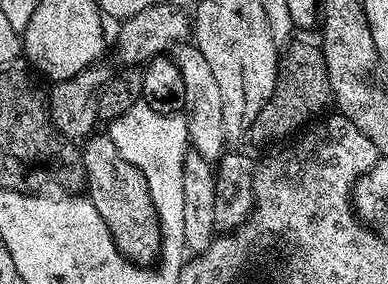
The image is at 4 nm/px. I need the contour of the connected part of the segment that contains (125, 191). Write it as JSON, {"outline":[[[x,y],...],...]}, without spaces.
{"outline":[[[94,133],[84,140],[81,160],[85,170],[87,197],[95,205],[99,217],[103,217],[119,253],[123,253],[125,258],[138,265],[156,264],[161,254],[161,222],[157,220],[157,210],[151,201],[151,193],[141,170],[121,156],[119,149],[115,149],[115,141],[111,141],[105,133]]]}

